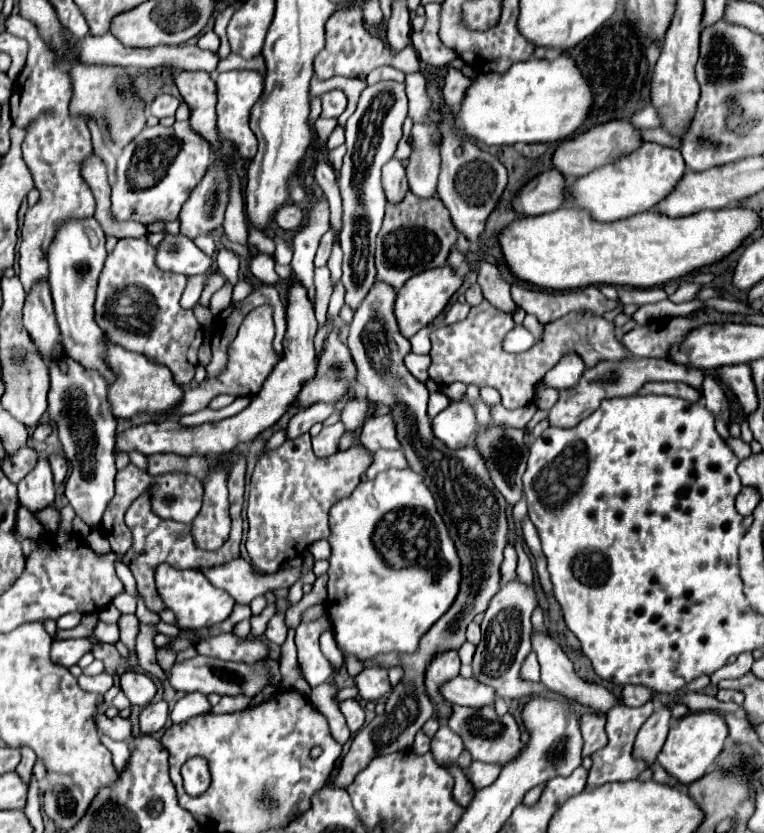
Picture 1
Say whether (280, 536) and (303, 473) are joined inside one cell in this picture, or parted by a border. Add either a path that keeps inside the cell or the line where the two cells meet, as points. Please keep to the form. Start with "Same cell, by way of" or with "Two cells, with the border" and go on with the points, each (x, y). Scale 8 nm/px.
Same cell, by way of (291, 507)

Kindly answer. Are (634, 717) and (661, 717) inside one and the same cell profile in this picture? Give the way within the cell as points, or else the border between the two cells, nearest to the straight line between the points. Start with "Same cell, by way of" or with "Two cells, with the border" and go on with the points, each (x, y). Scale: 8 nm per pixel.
Two cells, with the border (647, 766), (641, 760), (633, 759), (633, 741), (636, 739), (636, 734), (640, 731), (642, 724), (655, 711), (655, 706)

